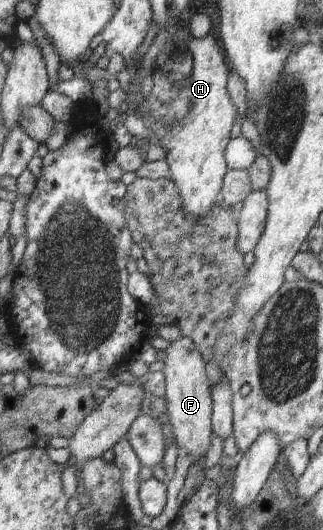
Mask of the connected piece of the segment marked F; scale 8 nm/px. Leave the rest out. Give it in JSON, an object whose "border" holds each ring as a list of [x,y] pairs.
{"border":[[[181,337],[170,341],[165,349],[161,376],[165,376],[167,413],[173,428],[176,444],[184,450],[184,454],[191,454],[193,462],[205,456],[211,448],[212,399],[208,377],[206,377],[205,362],[198,352],[194,341],[188,337]]]}

